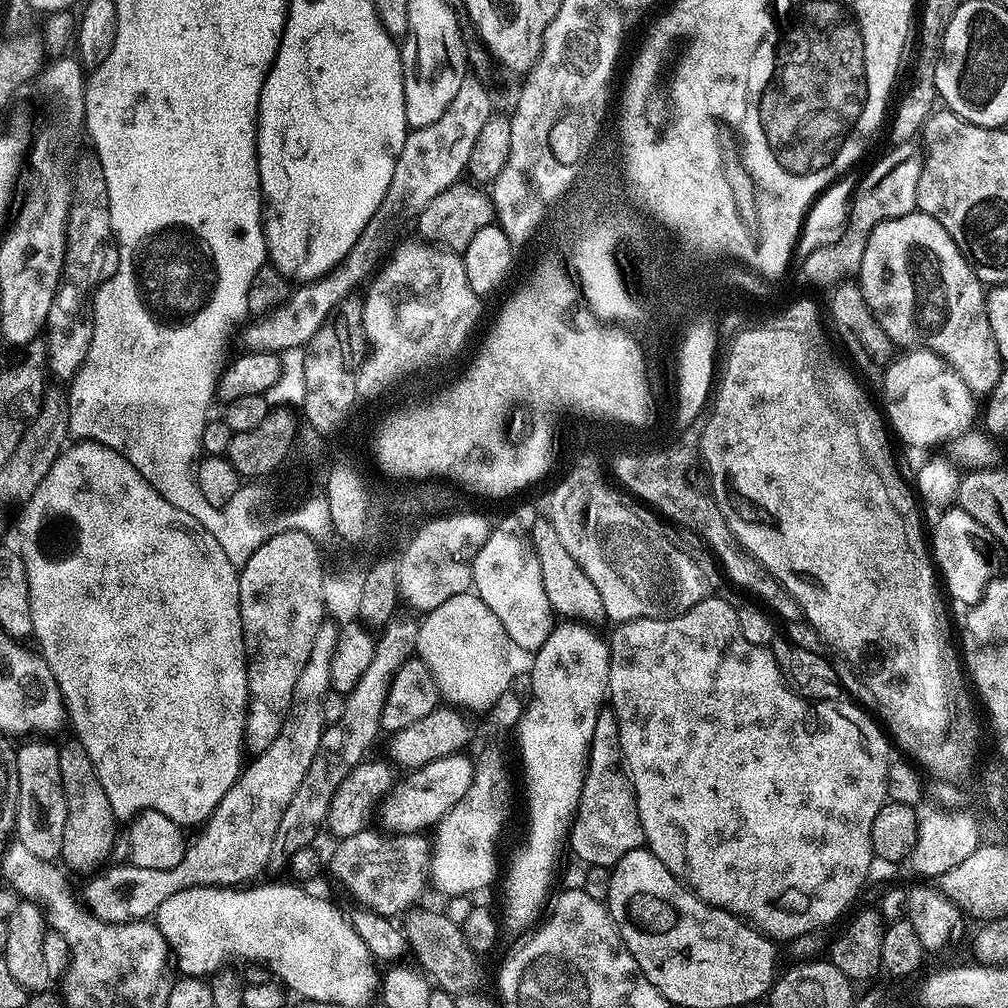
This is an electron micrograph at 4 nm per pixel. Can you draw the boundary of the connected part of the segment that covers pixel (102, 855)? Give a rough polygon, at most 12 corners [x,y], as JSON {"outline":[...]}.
{"outline":[[61,745],[61,861],[92,874],[118,821],[85,747]]}

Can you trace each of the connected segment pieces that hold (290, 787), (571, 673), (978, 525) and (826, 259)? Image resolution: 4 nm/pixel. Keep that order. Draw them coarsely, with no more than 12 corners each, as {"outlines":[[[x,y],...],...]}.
{"outlines":[[[340,633],[314,634],[278,738],[241,771],[164,870],[105,867],[86,904],[112,923],[155,917],[178,890],[244,886],[326,727]],[[553,627],[514,728],[528,829],[502,924],[541,919],[608,695],[605,637]],[[959,506],[930,530],[947,595],[977,604],[1000,544]],[[889,147],[859,177],[848,222],[802,260],[814,287],[860,271],[874,226],[917,211],[921,161]]]}

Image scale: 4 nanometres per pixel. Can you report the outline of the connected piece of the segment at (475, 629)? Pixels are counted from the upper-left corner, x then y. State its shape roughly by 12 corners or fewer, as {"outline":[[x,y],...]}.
{"outline":[[476,593],[419,625],[445,703],[484,714],[511,689],[512,641]]}

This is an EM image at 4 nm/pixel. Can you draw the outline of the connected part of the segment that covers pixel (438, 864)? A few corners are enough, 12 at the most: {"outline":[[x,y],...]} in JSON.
{"outline":[[500,752],[434,826],[429,879],[446,898],[497,879],[508,820]]}

